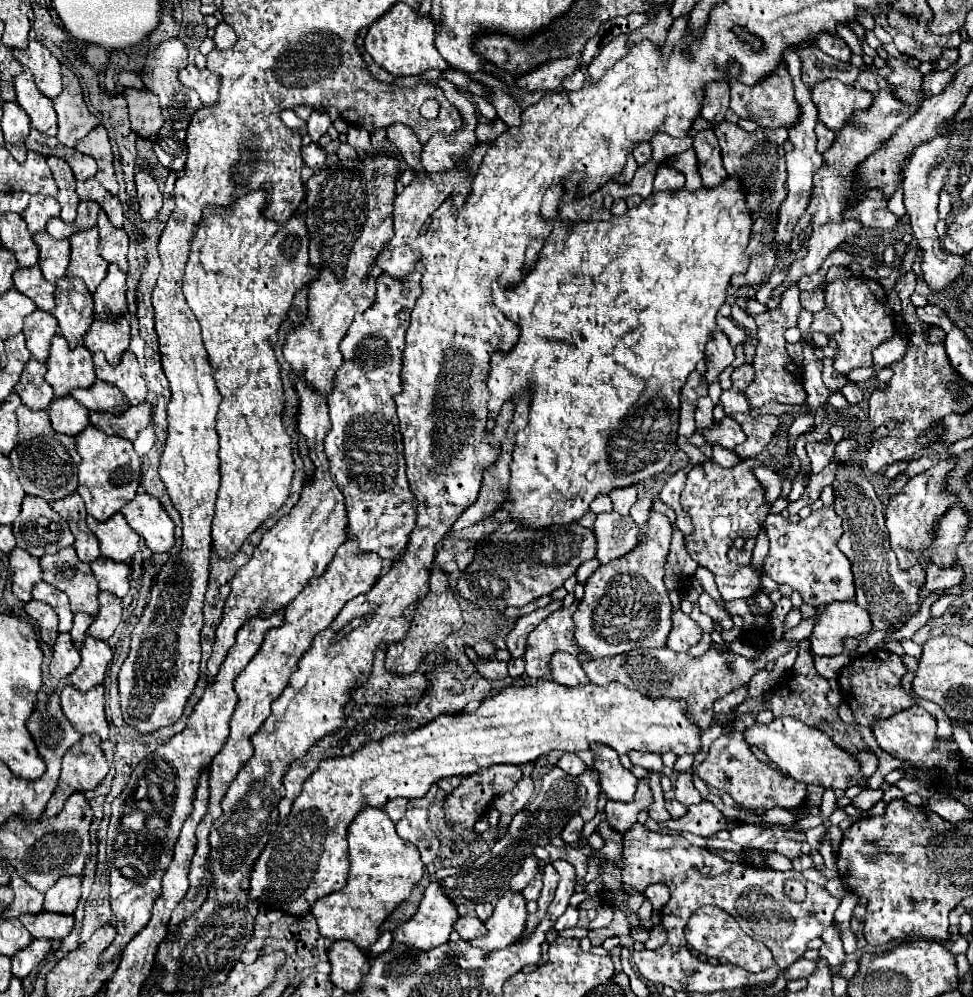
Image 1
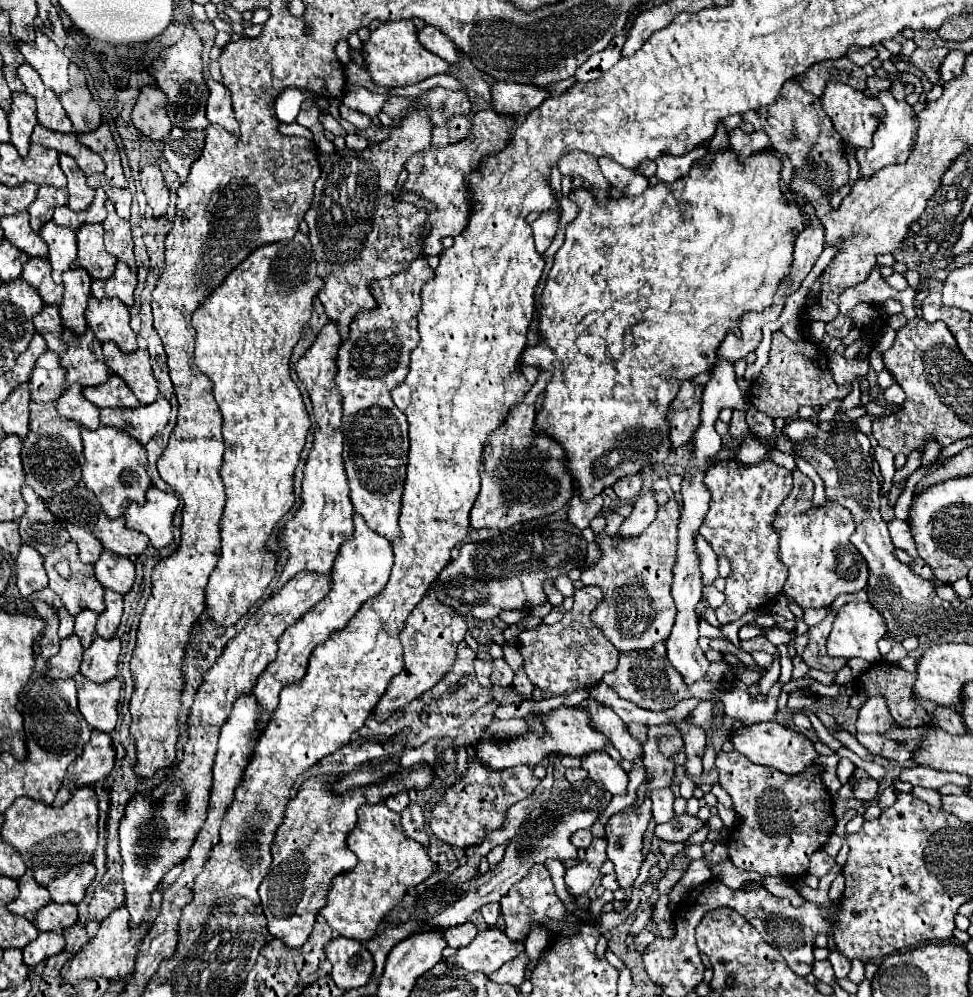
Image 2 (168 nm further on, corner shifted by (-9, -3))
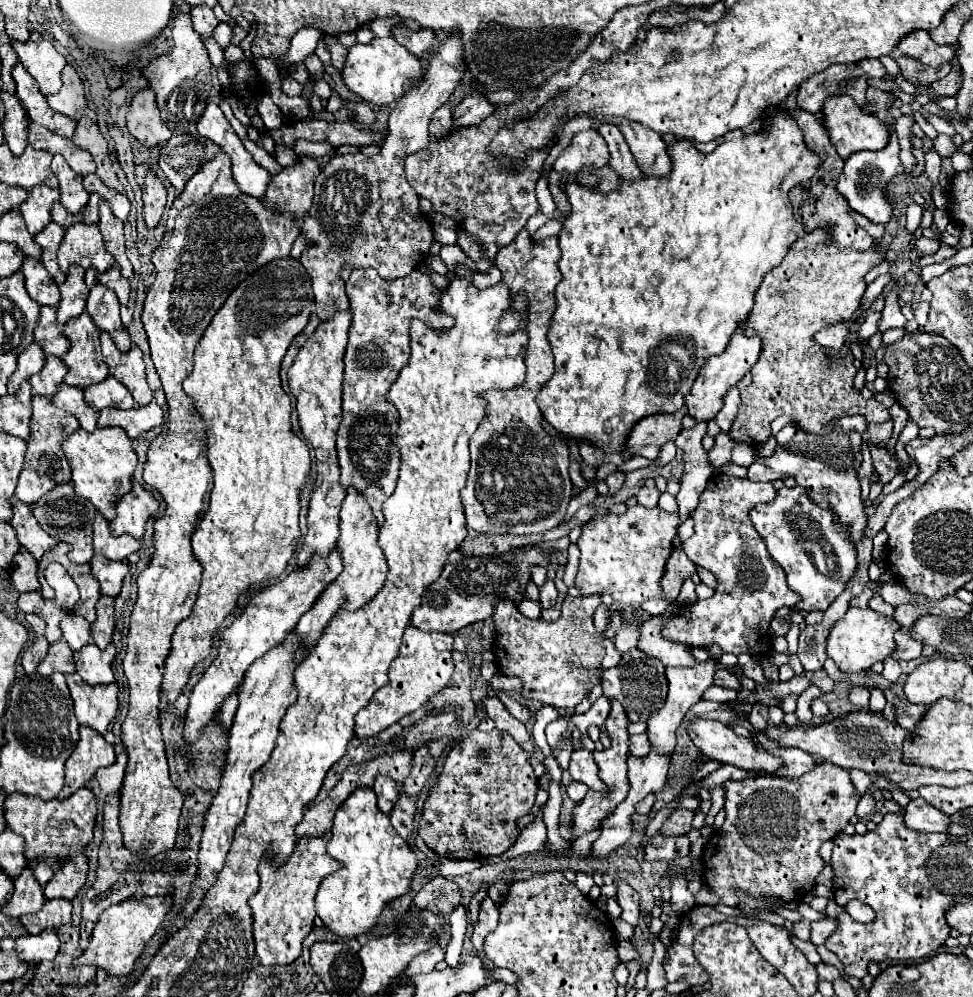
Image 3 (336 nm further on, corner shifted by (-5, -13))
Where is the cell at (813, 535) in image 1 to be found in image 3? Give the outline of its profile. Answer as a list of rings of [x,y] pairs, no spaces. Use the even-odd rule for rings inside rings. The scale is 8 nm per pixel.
[[[796,485],[792,489],[778,489],[772,503],[760,503],[750,509],[750,521],[758,535],[764,537],[772,559],[784,569],[788,587],[802,595],[802,601],[794,611],[824,611],[844,591],[856,571],[856,549],[848,543],[848,531],[836,523],[836,515],[818,507],[804,487]],[[812,559],[816,559],[816,563]]]

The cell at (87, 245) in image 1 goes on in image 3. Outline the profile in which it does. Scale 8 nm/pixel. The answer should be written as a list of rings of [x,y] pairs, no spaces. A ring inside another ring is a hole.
[[[76,223],[66,229],[64,239],[58,247],[58,265],[62,271],[68,271],[68,265],[72,263],[84,269],[94,267],[100,273],[114,265],[114,259],[106,251],[102,233],[96,223]]]

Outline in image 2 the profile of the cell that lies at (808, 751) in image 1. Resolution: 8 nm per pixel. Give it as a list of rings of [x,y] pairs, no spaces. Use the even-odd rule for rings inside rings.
[[[776,721],[742,727],[734,733],[732,743],[734,743],[734,749],[740,751],[742,755],[746,755],[750,761],[756,761],[758,765],[774,767],[786,775],[804,773],[804,769],[808,769],[808,765],[818,765],[816,759],[820,757],[820,753],[814,749],[814,743],[806,735],[802,735],[786,725],[780,725]]]

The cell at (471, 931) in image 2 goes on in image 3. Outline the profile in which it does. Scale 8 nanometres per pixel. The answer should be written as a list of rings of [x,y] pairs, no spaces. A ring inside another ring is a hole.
[[[436,945],[428,951],[424,951],[422,955],[416,955],[416,959],[412,959],[412,963],[408,963],[408,967],[404,969],[404,977],[414,977],[420,973],[430,973],[434,969],[434,965],[438,961],[444,959],[444,951]]]

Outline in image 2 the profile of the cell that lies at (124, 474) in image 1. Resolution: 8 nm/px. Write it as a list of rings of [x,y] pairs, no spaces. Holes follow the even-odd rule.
[[[104,427],[98,429],[82,429],[84,441],[84,467],[82,467],[82,481],[84,485],[96,495],[102,505],[102,511],[108,519],[116,519],[124,513],[130,503],[144,503],[144,493],[150,489],[150,475],[146,471],[146,449],[132,439],[128,433]]]

